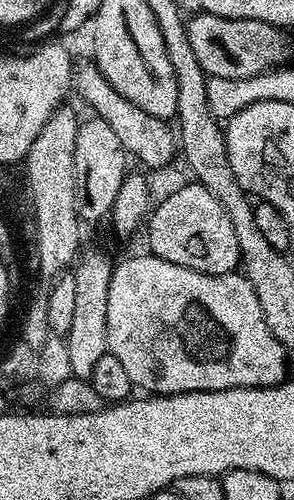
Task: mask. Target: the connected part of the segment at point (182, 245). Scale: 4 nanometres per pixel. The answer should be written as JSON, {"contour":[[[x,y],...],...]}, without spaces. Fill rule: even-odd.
{"contour":[[[196,180],[171,191],[158,206],[156,203],[147,219],[147,230],[148,226],[148,249],[157,258],[204,274],[231,274],[241,266],[239,236],[235,236],[227,208]]]}

